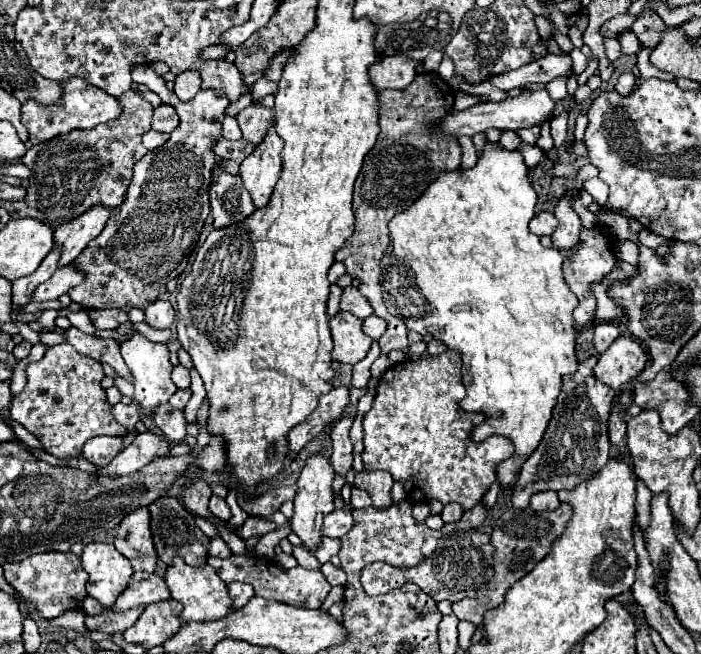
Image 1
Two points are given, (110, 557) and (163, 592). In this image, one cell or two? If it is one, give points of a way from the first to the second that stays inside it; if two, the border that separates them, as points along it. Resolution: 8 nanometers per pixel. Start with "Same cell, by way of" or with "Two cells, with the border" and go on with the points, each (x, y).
Two cells, with the border (110, 609), (117, 600), (117, 597), (123, 592), (123, 589), (129, 584), (134, 572)

